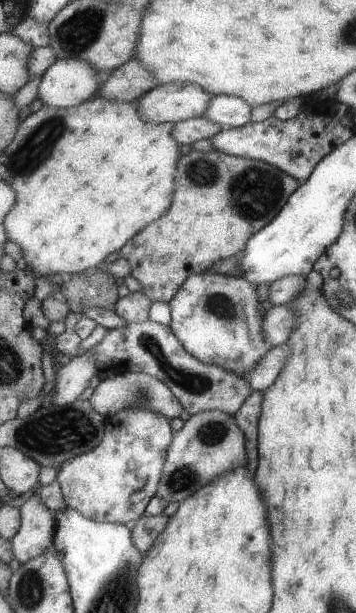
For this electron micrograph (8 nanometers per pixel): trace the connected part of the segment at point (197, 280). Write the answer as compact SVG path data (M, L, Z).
M210 270L192 275L169 305L169 327L186 351L204 364L222 365L228 371L242 376L273 349L262 335L264 315L260 311L256 285L250 285L250 281L242 276L228 277Z

